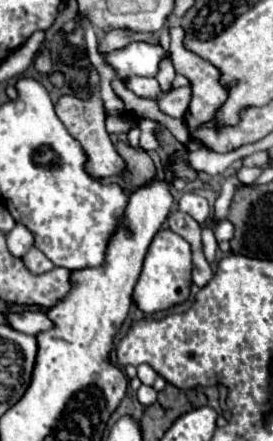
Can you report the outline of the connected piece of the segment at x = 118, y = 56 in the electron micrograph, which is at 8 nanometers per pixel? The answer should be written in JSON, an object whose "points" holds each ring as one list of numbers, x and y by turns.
{"points":[[130,42,122,50,112,50,110,54,102,54,102,58,114,68,114,74,120,82,126,82,130,76,146,76,154,78,160,70,160,62,164,58,170,58,170,52,164,50,160,44,150,44,150,42]]}

